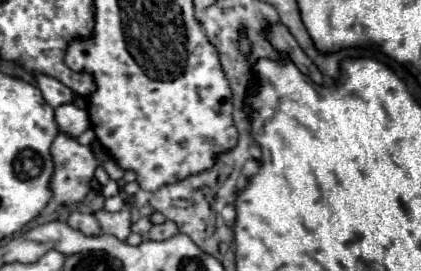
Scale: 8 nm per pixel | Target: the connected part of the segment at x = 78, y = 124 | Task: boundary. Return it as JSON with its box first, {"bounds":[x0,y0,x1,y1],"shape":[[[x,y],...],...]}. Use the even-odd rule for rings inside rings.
{"bounds":[55,104,91,138],"shape":[[[63,104],[55,108],[55,122],[59,130],[71,138],[79,138],[91,126],[87,112],[73,104]]]}

